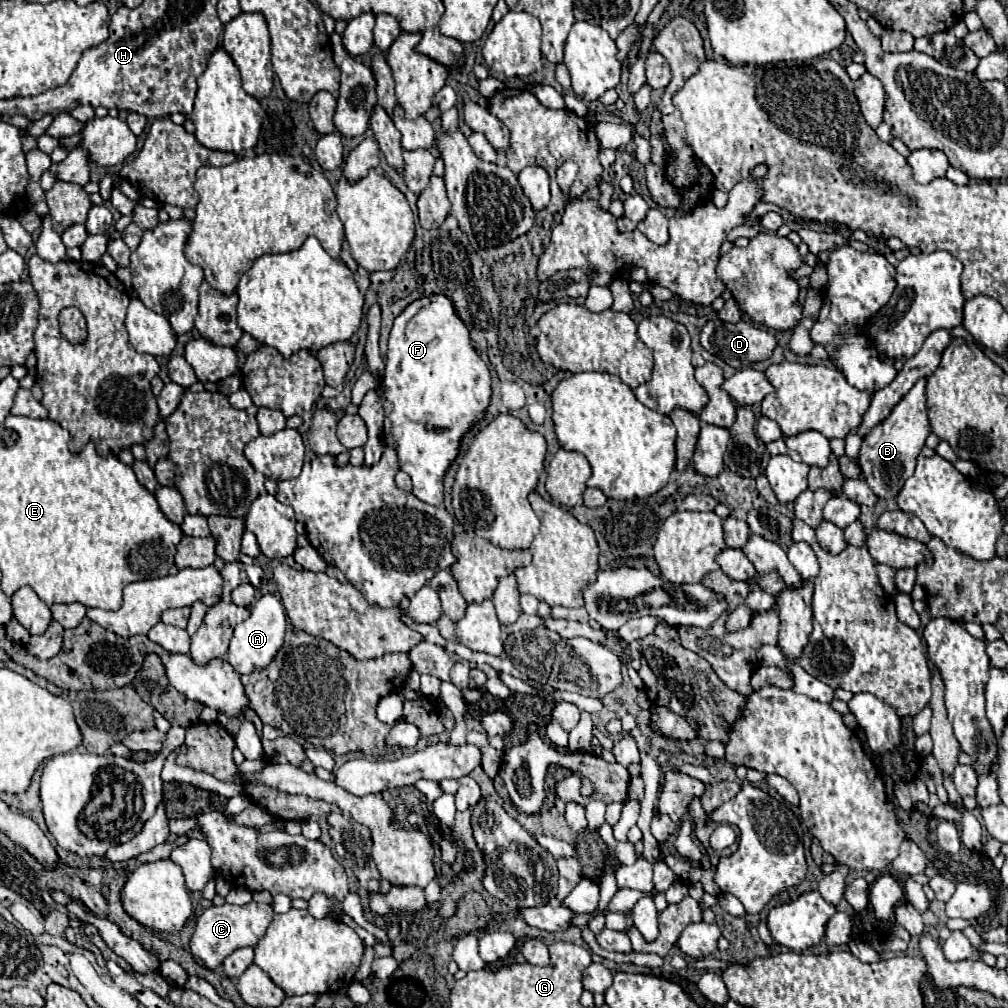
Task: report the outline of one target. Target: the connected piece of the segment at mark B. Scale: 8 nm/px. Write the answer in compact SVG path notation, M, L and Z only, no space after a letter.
M920 379L892 409L892 413L882 423L872 427L872 431L862 439L862 447L858 455L862 475L880 499L892 499L900 493L900 487L904 487L906 479L916 469L916 457L922 451L926 437L932 433L928 423L924 385L926 385L926 379Z

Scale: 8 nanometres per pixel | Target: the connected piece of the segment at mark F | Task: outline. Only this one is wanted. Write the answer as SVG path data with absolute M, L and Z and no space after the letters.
M428 295L412 301L396 319L388 339L386 371L380 381L384 407L384 441L392 445L400 459L400 469L412 479L412 493L430 505L442 505L442 479L448 465L458 455L460 437L484 415L490 403L488 365L474 351L466 323L456 315L456 307L446 295Z

